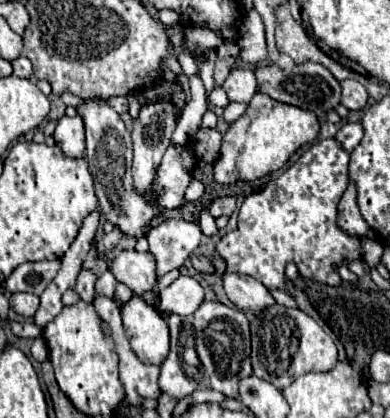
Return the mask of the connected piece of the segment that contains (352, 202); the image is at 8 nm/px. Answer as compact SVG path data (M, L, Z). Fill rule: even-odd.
M353 184L347 186L341 202L339 202L339 214L337 214L339 230L353 238L365 238L369 234L369 226L365 226L365 220L361 218L357 210L357 190Z

